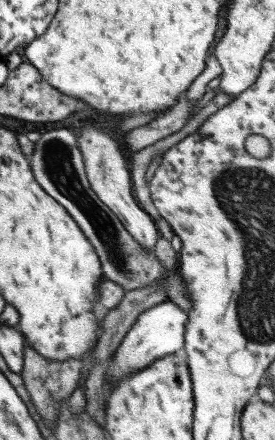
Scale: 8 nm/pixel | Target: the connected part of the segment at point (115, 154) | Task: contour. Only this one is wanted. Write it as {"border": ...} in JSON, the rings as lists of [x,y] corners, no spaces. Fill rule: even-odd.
{"border":[[[85,123],[77,138],[77,147],[82,156],[85,176],[92,193],[118,218],[120,224],[139,245],[152,251],[156,239],[160,235],[154,221],[140,208],[134,197],[129,171],[126,170],[126,160],[120,152],[119,143],[108,132],[104,132],[90,123]]]}

